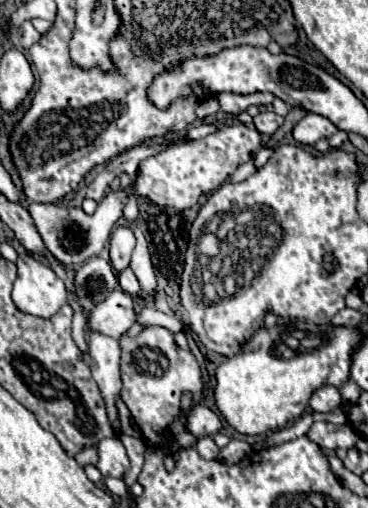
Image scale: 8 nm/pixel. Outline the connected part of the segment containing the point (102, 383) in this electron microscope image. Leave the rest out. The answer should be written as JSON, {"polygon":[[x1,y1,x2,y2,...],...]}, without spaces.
{"polygon":[[85,327,89,333,89,355,91,355,91,371,93,371,93,379,97,381,101,395,105,399,107,405,107,413,109,419,113,423,115,429,119,429,119,419,117,419,117,409,115,409,115,399,119,397,119,389,121,389,121,377,119,377,119,341,107,335,101,335,89,327]]}

